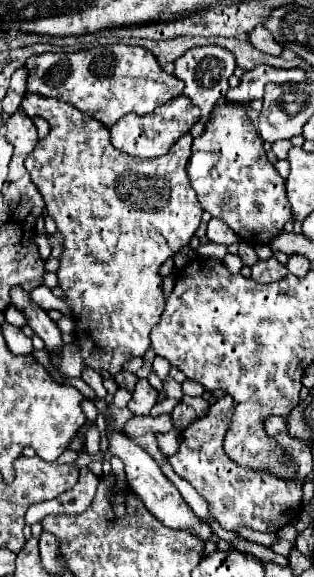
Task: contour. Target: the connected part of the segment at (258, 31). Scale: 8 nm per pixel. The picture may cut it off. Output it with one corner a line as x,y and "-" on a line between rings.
258,25
252,33
250,33
250,43
268,55
282,55
284,47
280,47
280,43
276,43
276,39
268,33
268,29
264,29
264,25

